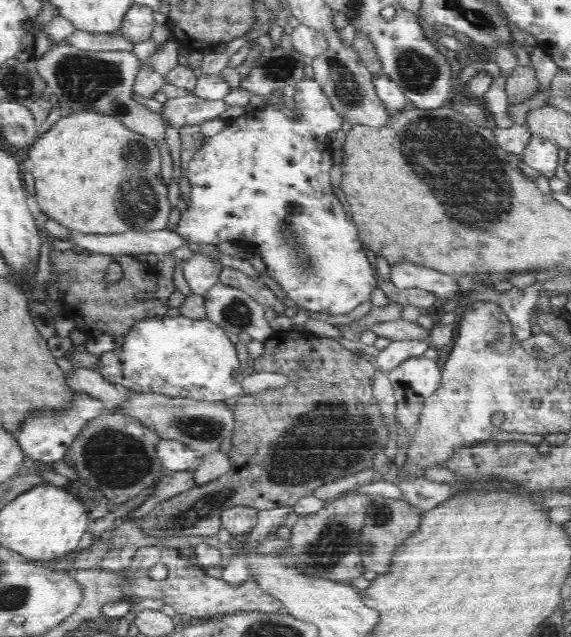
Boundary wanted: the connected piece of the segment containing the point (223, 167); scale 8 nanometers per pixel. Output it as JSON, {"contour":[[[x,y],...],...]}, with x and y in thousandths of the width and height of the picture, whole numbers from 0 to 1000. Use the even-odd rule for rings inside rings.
{"contour":[[[525,121],[518,133],[511,133],[511,165],[496,171],[494,160],[480,151],[471,152],[471,160],[462,173],[436,173],[426,182],[405,187],[385,209],[361,214],[357,228],[342,240],[338,250],[329,256],[329,281],[333,287],[335,322],[319,322],[315,349],[310,353],[312,367],[327,380],[336,383],[361,381],[382,385],[389,378],[401,378],[415,383],[436,400],[452,397],[466,416],[466,430],[476,447],[490,446],[497,460],[515,476],[532,482],[539,488],[574,491],[574,495],[599,495],[613,491],[632,476],[648,469],[651,457],[660,454],[660,440],[641,396],[627,378],[627,363],[620,350],[606,341],[602,325],[585,306],[585,294],[578,290],[578,267],[581,265],[581,215],[595,209],[601,193],[599,182],[581,168],[578,157],[567,146],[567,138],[552,126],[552,121]]]}

